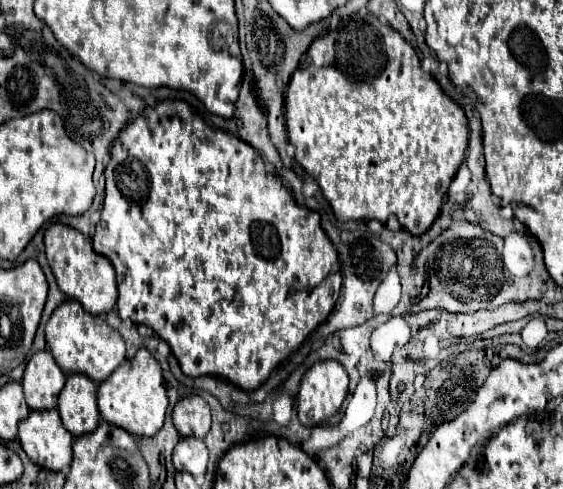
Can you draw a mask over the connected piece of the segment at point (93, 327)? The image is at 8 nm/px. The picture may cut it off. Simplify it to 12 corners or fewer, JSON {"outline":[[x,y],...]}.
{"outline":[[67,299],[45,327],[65,373],[105,381],[125,341]]}

